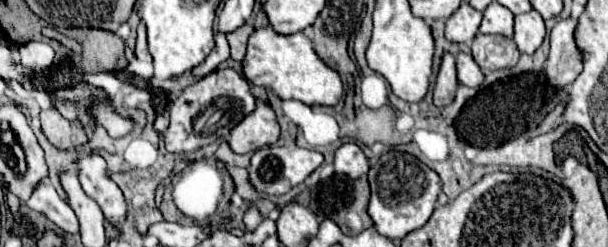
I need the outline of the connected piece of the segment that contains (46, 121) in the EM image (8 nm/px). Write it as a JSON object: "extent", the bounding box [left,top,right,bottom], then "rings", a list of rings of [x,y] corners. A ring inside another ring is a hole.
{"extent":[41,109,87,151],"rings":[[[53,109],[41,111],[41,129],[43,129],[45,137],[49,139],[49,143],[61,151],[67,151],[71,145],[79,147],[79,145],[87,143],[83,127],[69,123]]]}

